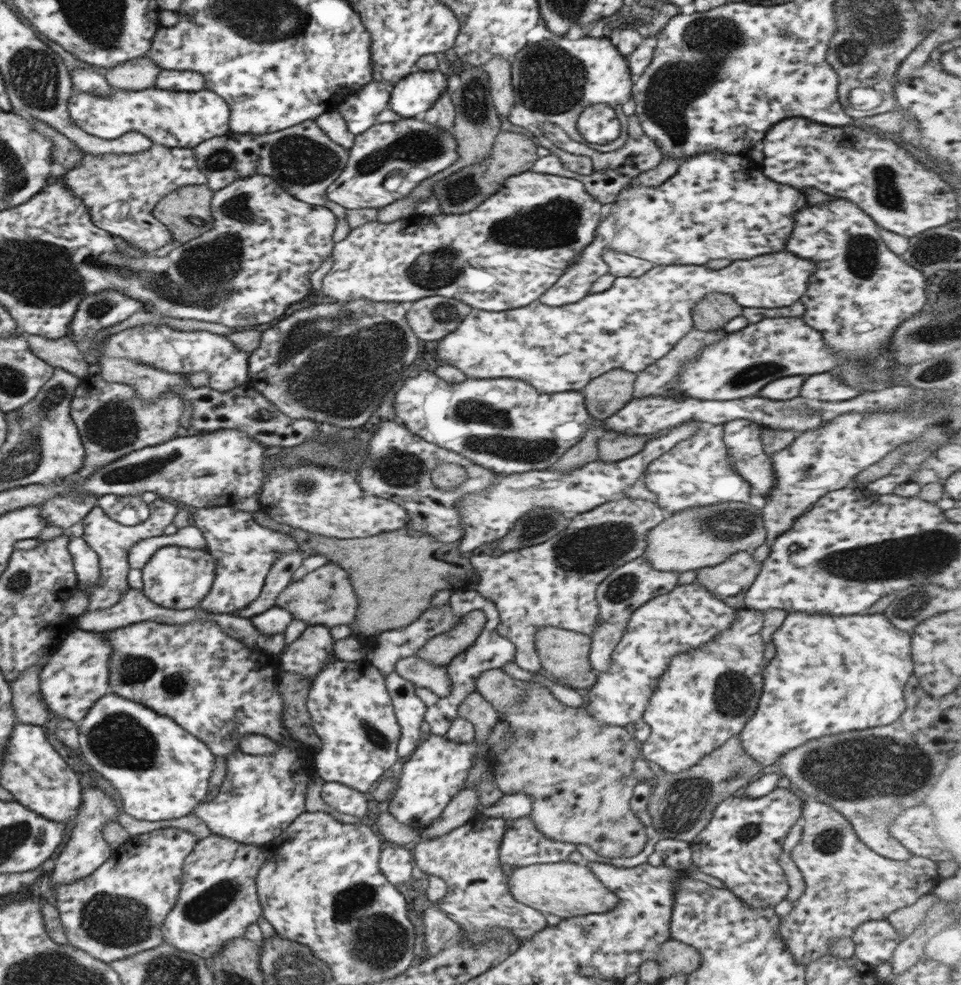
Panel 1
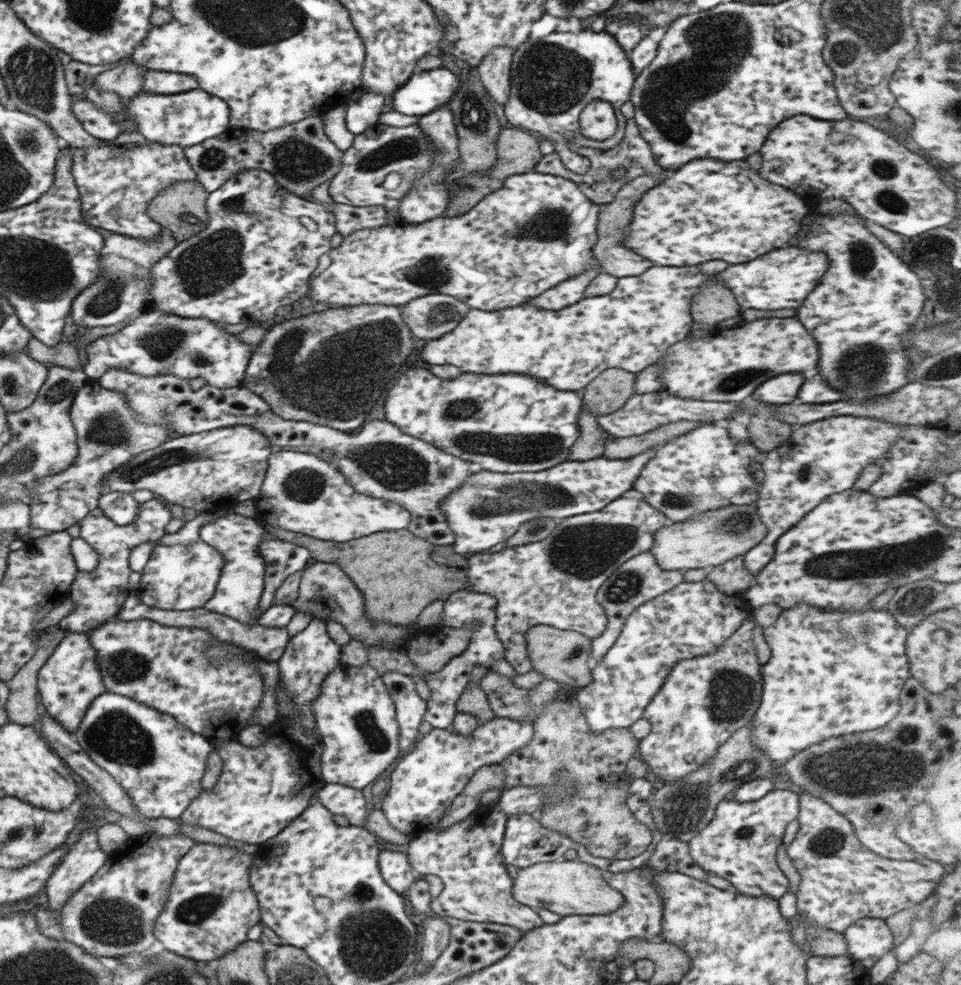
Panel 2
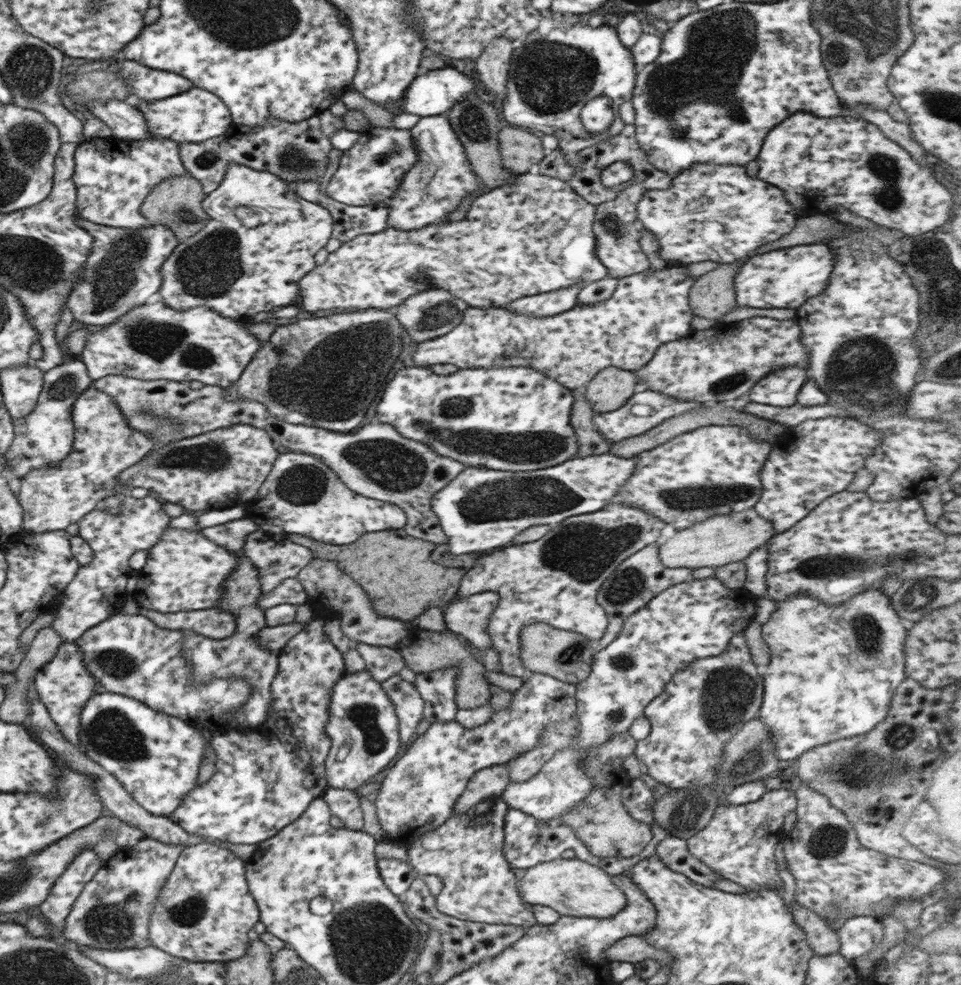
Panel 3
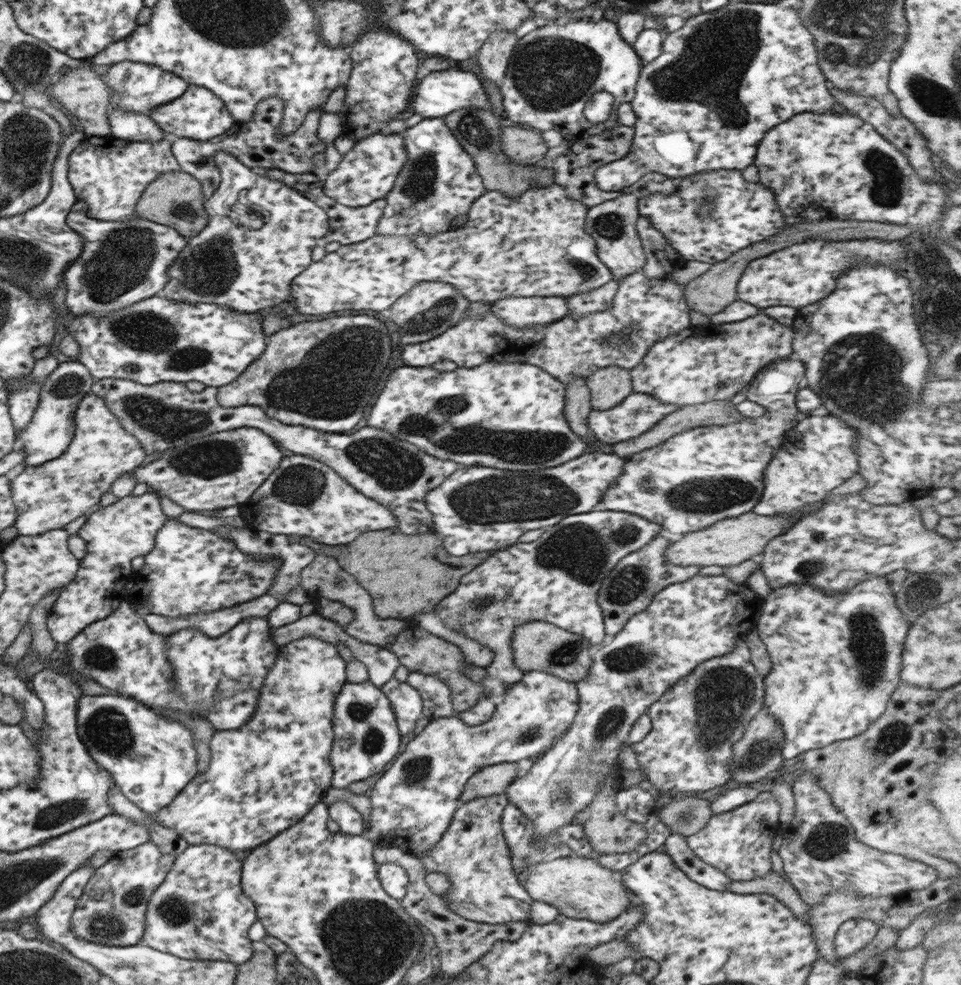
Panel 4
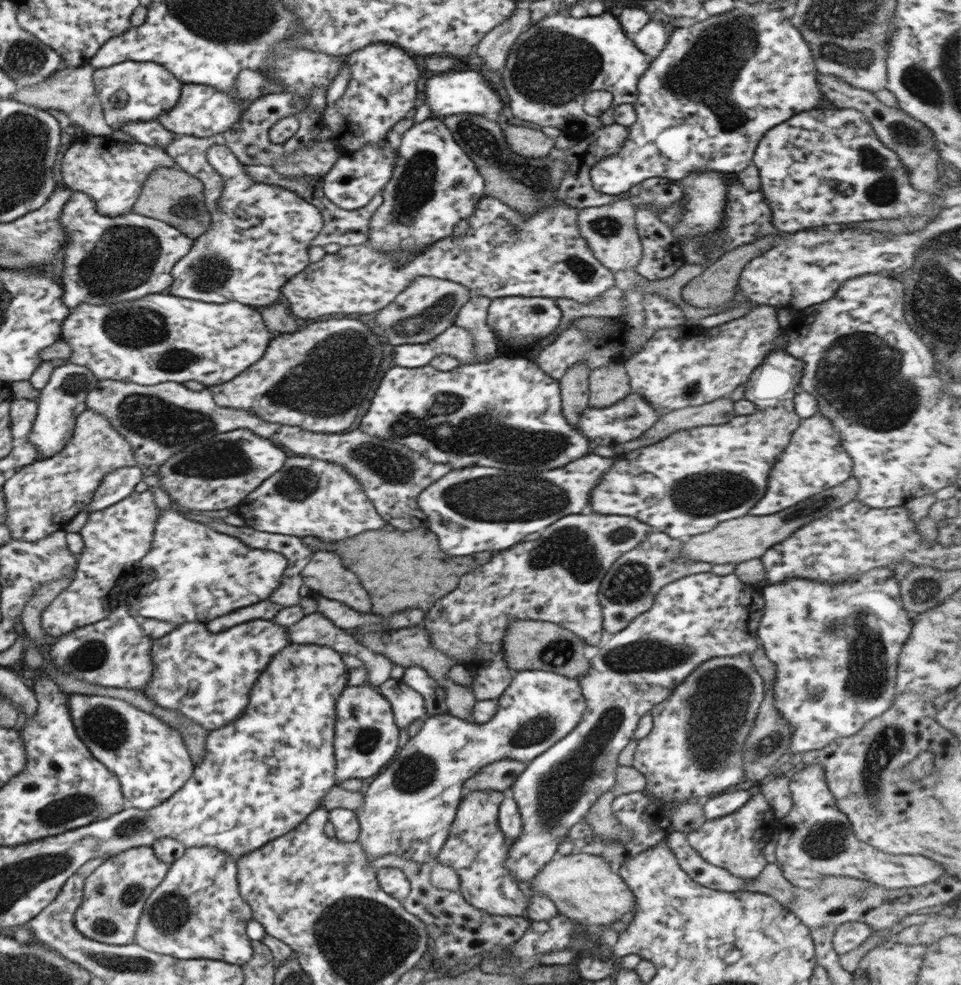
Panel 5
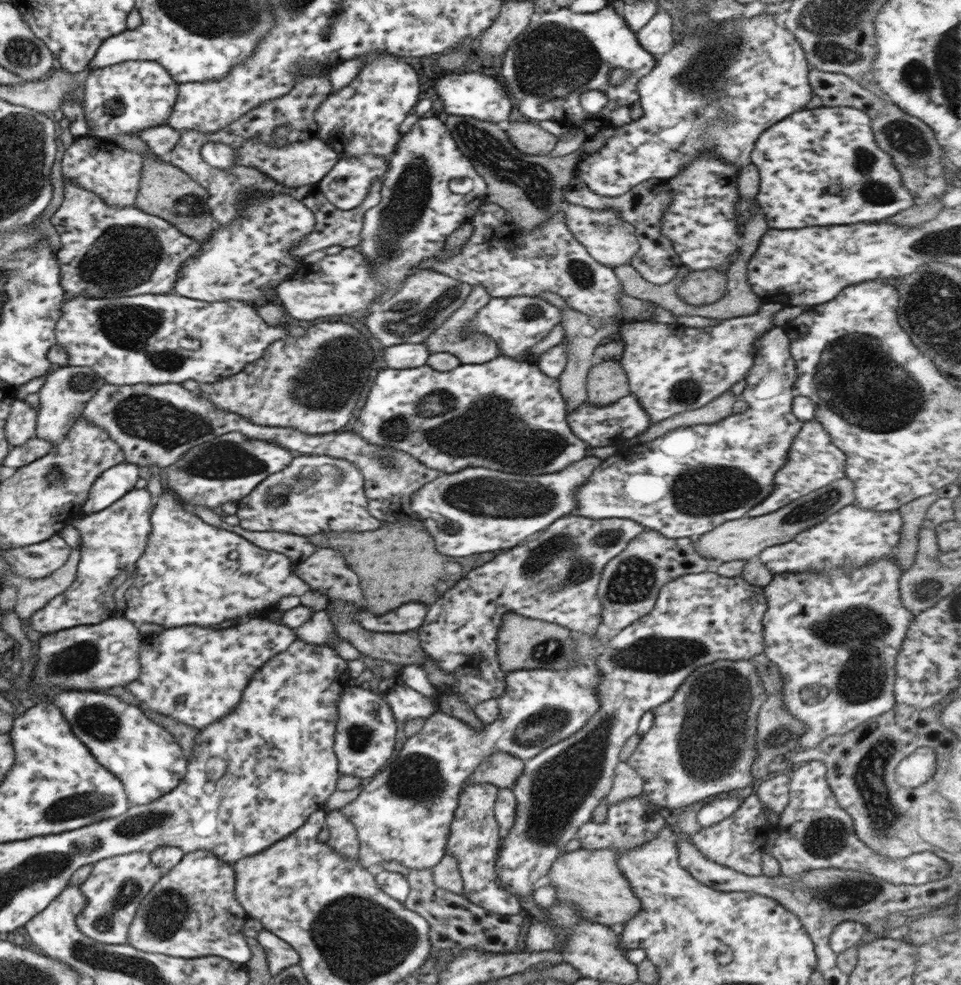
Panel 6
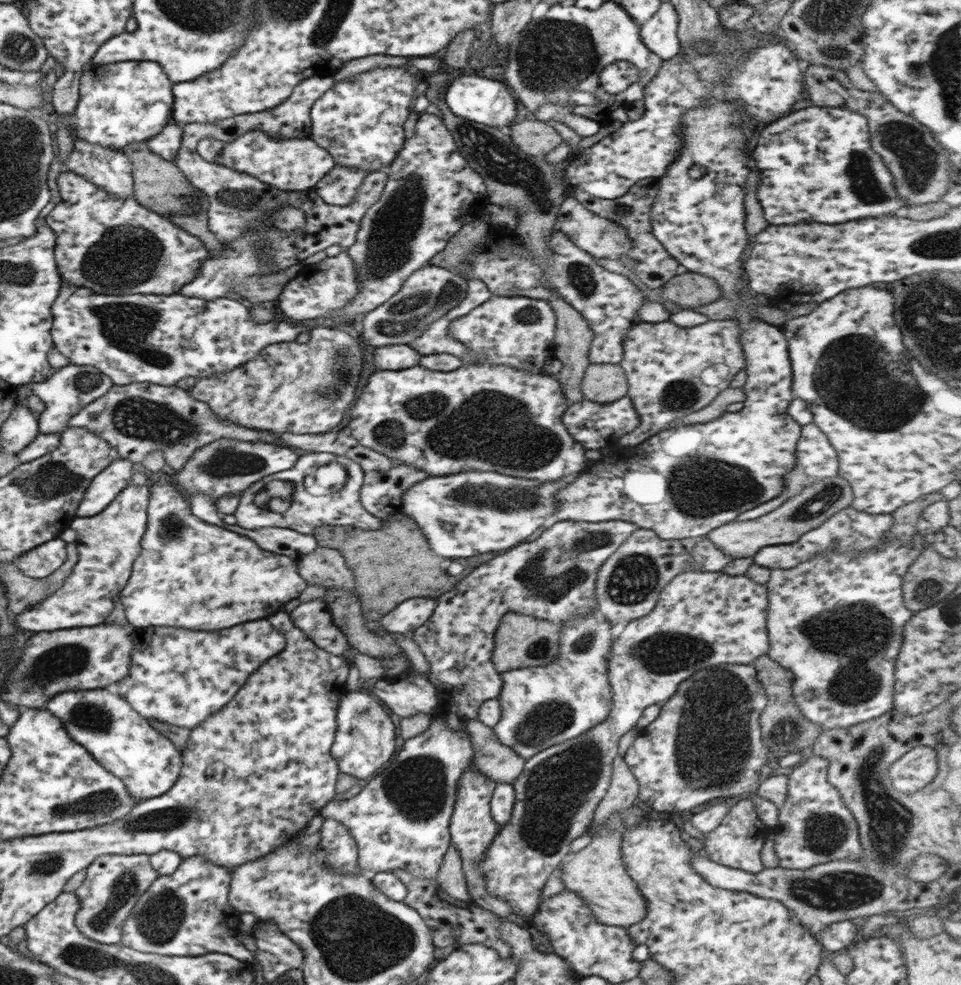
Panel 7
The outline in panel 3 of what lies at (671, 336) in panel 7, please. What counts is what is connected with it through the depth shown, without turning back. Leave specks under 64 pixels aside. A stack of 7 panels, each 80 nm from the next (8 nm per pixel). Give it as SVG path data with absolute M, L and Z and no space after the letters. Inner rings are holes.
M765 316L747 318L734 323L715 325L706 330L691 330L687 336L657 347L652 357L636 371L637 387L664 394L669 398L689 402L731 403L747 392L761 377L781 367L807 368L807 350L799 346L799 327L794 319L775 320Z

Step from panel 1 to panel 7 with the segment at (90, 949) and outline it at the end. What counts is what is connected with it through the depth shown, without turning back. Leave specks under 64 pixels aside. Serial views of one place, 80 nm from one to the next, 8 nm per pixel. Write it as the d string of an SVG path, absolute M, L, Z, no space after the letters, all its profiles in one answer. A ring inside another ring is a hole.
M104 854L94 858L84 869L85 878L72 892L79 903L74 925L89 940L102 945L119 944L122 923L137 899L158 877L157 871L152 869L147 854Z

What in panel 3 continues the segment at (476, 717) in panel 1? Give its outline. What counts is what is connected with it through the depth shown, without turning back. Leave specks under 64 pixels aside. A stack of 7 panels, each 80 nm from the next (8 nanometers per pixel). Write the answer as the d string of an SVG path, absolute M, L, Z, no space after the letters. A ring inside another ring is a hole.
M409 626L405 637L396 643L395 650L405 661L405 667L414 673L434 672L449 667L457 669L455 678L455 705L460 710L475 710L479 706L487 706L490 698L490 688L484 679L484 666L467 652L465 638L447 629L440 632L427 631Z

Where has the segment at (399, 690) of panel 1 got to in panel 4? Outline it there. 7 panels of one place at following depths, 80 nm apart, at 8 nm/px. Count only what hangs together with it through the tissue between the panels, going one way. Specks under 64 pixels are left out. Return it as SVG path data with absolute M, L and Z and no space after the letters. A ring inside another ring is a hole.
M394 678L387 680L380 691L391 704L400 736L409 734L414 722L422 717L422 701L419 693L405 682Z

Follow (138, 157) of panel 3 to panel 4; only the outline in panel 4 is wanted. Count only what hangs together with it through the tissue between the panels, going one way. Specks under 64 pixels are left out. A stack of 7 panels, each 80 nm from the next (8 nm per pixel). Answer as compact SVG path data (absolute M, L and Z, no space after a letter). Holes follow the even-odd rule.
M85 136L81 142L67 155L67 181L75 194L76 200L86 204L89 218L101 222L127 222L137 218L134 212L135 203L145 188L165 172L179 172L178 162L171 154L171 143L165 139L155 142L129 142L105 136Z

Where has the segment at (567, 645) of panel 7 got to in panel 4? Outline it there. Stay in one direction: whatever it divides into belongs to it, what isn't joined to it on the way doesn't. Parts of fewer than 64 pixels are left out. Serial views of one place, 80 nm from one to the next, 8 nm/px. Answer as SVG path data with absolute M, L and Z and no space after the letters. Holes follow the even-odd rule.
M525 671L521 680L506 689L496 701L493 715L487 722L469 726L454 715L429 720L424 729L405 744L403 752L393 757L389 768L373 784L368 797L368 819L363 822L364 835L374 847L395 847L420 858L440 841L459 805L458 798L465 782L475 772L495 763L516 763L521 758L534 758L538 752L546 750L554 742L554 738L558 738L569 728L577 715L578 706L578 694L573 683L545 672Z

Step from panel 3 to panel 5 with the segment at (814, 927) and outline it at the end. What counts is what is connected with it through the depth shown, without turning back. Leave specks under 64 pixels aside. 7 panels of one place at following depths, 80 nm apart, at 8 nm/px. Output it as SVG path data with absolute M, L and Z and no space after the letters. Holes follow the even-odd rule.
M767 863L751 882L742 886L741 891L768 894L789 909L794 899L792 888L792 884L782 875L776 863Z

